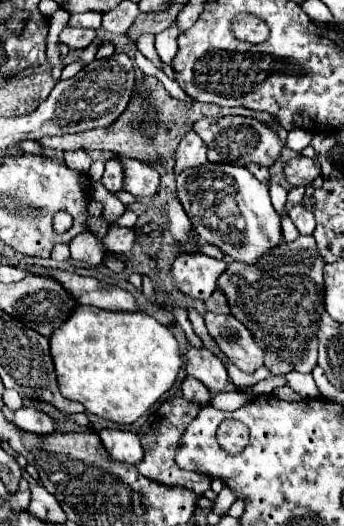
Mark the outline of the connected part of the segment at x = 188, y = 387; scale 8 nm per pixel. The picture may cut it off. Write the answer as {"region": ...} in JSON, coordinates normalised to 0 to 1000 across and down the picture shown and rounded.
{"region":[[[544,713],[544,717],[532,721],[526,740],[532,740],[532,751],[538,751],[544,759],[573,762],[578,770],[602,770],[608,759],[613,759],[613,755],[608,755],[608,740],[602,740],[590,728],[578,728],[567,717],[555,717],[555,713]]]}

